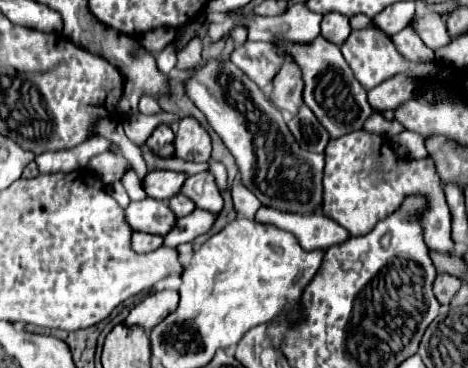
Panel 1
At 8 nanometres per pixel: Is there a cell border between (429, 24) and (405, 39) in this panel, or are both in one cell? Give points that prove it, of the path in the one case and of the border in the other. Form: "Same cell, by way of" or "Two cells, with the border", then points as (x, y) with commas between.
Two cells, with the border (414, 20), (414, 28), (416, 29), (416, 32), (419, 34), (419, 37), (423, 40), (424, 46), (427, 46), (430, 52), (435, 53)

